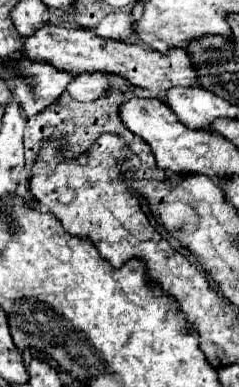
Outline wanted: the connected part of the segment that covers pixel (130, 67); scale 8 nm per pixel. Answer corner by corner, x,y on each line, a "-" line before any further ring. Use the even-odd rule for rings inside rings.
45,25
41,31
25,39
25,57
31,61
45,61
55,67
61,67
61,71
69,71
73,75
79,73
115,73
125,77
131,85
149,89
153,93
165,93
171,87
199,87
197,71
193,67
193,61
185,49
169,51
169,55
161,55
159,51
147,51
141,45
129,45
113,39
97,37
93,31
85,29
67,29
67,27
55,27

